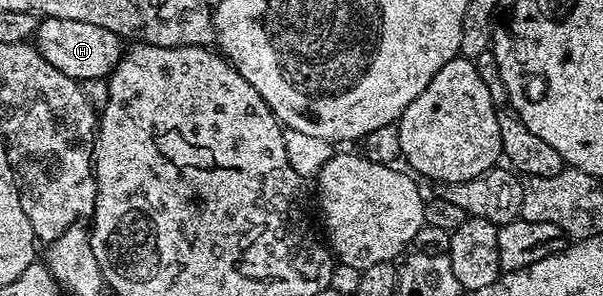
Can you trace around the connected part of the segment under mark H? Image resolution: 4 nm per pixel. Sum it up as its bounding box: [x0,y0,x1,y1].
[33,19,125,81]

